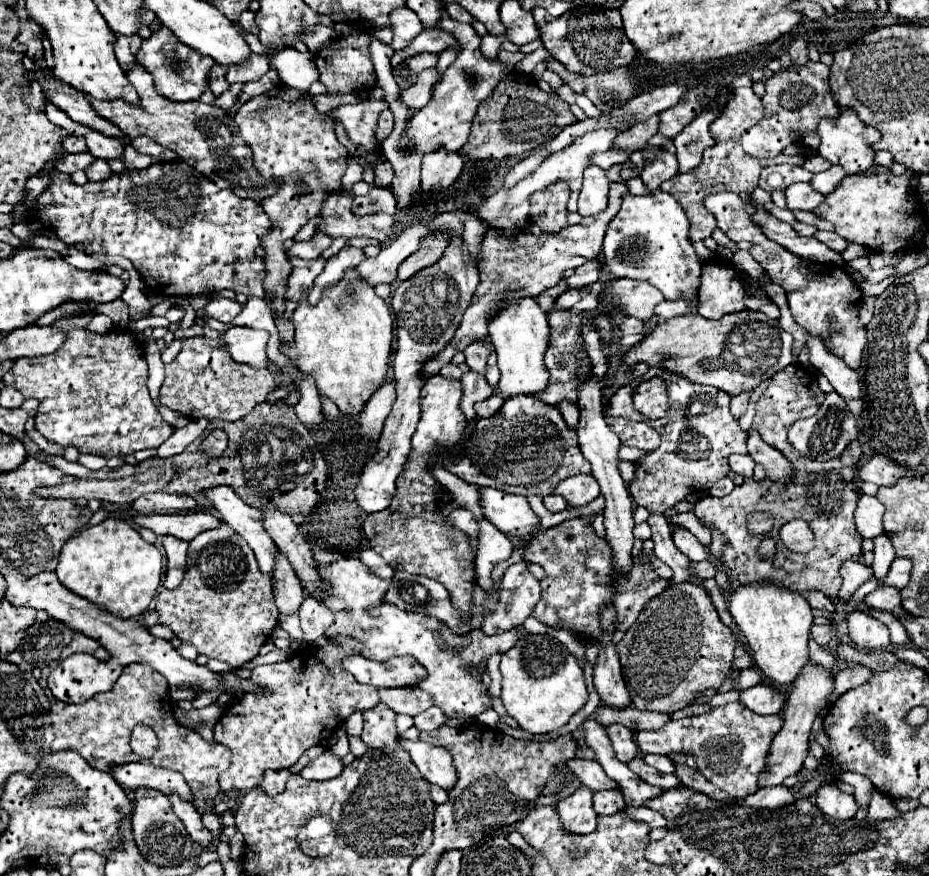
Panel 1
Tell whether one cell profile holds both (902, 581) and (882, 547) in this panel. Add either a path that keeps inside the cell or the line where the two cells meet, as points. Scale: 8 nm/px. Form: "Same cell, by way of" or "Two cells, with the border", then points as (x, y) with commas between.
Two cells, with the border (880, 581), (884, 577), (886, 577), (890, 565), (892, 565), (896, 557)

